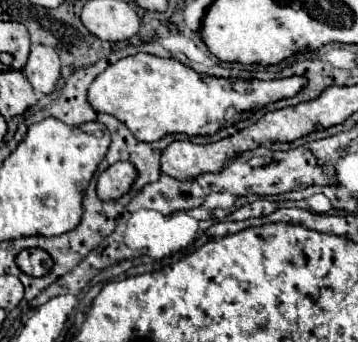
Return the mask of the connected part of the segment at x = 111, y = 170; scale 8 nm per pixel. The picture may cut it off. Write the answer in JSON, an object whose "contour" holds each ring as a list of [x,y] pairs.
{"contour":[[[120,161],[110,165],[96,183],[96,193],[98,199],[102,201],[110,201],[110,199],[118,199],[124,193],[128,193],[130,185],[136,179],[136,169],[128,163],[128,161]]]}

